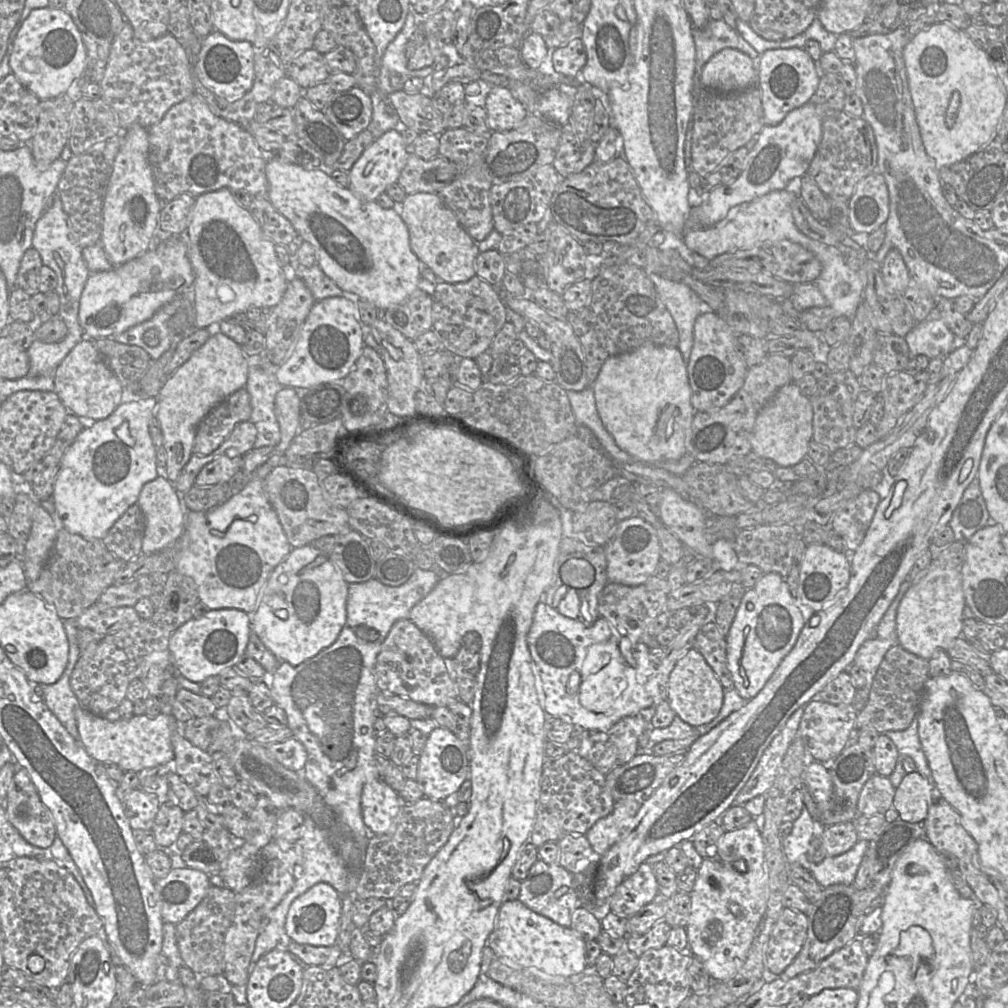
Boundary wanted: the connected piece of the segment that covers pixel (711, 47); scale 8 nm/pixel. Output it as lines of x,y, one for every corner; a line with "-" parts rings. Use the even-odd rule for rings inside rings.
723,18
710,20
704,28
693,26
693,39
696,49
696,65
694,74
694,97
695,105
700,96
703,86
701,73
709,59
725,48
733,48
747,54
753,61
758,60
758,52
736,31
730,27

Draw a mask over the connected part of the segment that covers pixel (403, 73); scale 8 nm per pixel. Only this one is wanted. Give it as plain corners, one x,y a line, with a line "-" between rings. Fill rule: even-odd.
410,3
410,7
409,7
408,14
407,14
405,23
403,25
403,28
397,34
397,36
394,38
394,40
388,45
388,47
386,48
386,50
382,56
378,88
386,95
390,95
391,93
393,93
393,88
390,83
391,75
399,75
403,79
403,81
406,82
406,80
411,77
420,77
420,78
424,79
433,73
433,66
436,63
436,60
434,60
432,65
427,66
425,68
422,68
419,70
409,70
408,69
408,59
405,55
405,48
406,48
407,42
409,41
410,37
412,36
416,25
419,23
423,24
423,17
424,16
420,16
416,13
416,11
414,10
414,8
412,7
412,5

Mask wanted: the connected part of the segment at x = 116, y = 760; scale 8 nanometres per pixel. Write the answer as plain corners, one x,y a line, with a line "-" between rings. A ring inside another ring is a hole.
79,707
75,711
79,742
86,752
98,764
113,763
124,772
140,772
144,768
153,768
173,762
174,752
171,733
177,725
171,713
160,713
156,717
134,715
129,720
110,721
105,716
97,716

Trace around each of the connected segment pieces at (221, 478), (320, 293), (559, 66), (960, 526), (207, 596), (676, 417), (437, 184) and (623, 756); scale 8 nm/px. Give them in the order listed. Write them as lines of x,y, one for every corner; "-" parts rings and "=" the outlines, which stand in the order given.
220,455
202,467
195,479
195,486
209,486
230,482
235,475
242,471
243,458
=
290,257
288,268
288,282
295,278
302,280
311,291
316,301
329,297
344,296
354,299
355,296
341,290
336,283
331,280
316,263
311,267
300,264
298,257
=
581,39
555,48
552,55
554,71
569,79
579,78
587,61
587,53
=
976,477
965,489
949,525
955,540
966,543
975,532
988,525
989,519
979,477
=
283,387
276,395
275,415
281,439
270,458
253,473
245,486
224,503
205,512
186,512
185,530
180,537
176,571
189,576
196,584
200,600
208,610
234,608
252,613
260,590
273,570
291,552
279,517
264,487
269,473
283,462
293,439
301,432
300,399
292,387
=
643,344
631,352
611,356
603,363
592,388
600,419
620,449
650,464
679,460
687,453
687,437
695,409
687,364
677,347
=
409,153
398,183
406,195
420,192
438,194
458,174
459,167
440,154
431,160
423,160
=
649,707
638,714
627,716
606,731
579,730
580,746
578,753
587,759
597,770
607,775
616,767
629,762
639,749
639,737
643,731
651,724
651,719
655,707

